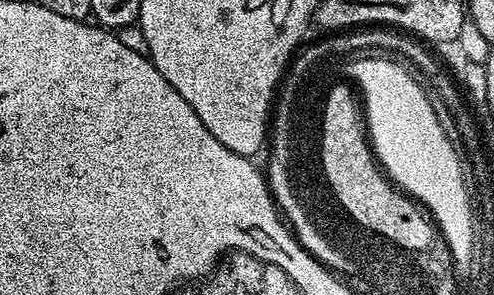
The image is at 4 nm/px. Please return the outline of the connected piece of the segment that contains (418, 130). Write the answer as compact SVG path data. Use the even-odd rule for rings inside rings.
M363 60L348 63L345 68L346 74L356 79L354 82L361 92L361 103L367 106L367 124L363 125L363 115L359 112L360 100L351 100L348 86L334 90L327 103L326 164L331 183L339 193L342 210L372 236L380 235L410 253L420 253L433 243L431 223L413 201L420 199L439 222L447 251L452 256L473 254L477 250L475 222L462 167L421 85L409 71L389 61ZM365 127L375 135L375 143L379 143L387 167L403 179L403 184L407 183L403 191L411 187L407 193L410 197L376 174L376 167L371 166L368 154Z

